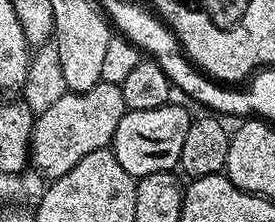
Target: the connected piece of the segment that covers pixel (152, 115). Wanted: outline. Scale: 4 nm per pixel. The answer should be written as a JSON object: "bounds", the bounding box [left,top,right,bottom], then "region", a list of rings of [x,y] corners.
{"bounds":[111,105,191,177],"region":[[[166,105],[159,109],[143,109],[142,111],[126,111],[119,121],[119,129],[115,129],[115,137],[111,149],[134,177],[173,171],[180,164],[183,153],[183,141],[187,138],[187,129],[191,122],[191,114],[185,107]]]}

